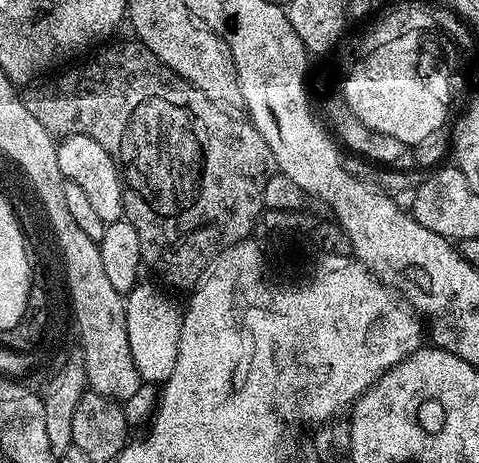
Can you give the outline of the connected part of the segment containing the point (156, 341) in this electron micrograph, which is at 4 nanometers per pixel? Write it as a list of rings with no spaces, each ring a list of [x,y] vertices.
[[[138,283],[125,298],[128,341],[138,374],[144,383],[163,384],[169,380],[178,357],[178,338],[181,333],[182,313],[155,287]]]

